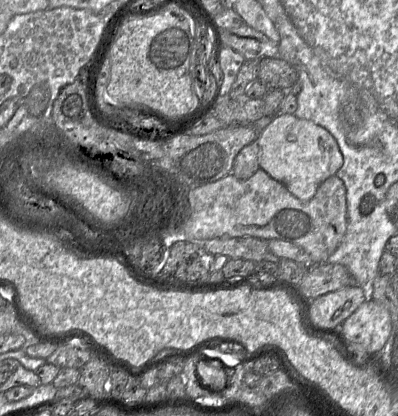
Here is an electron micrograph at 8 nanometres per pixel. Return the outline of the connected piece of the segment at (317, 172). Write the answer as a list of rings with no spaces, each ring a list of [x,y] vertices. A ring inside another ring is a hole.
[[[276,114],[256,139],[259,146],[259,166],[270,177],[285,185],[288,191],[301,201],[309,201],[319,185],[334,176],[343,164],[340,148],[333,136],[311,120],[300,119],[294,114]]]

